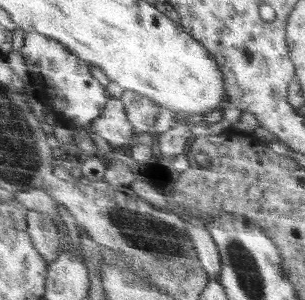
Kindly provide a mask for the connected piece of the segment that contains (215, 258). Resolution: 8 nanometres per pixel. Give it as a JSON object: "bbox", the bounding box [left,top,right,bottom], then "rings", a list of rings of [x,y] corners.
{"bbox":[187,222,223,279],"rings":[[[189,222],[187,232],[189,232],[191,240],[195,242],[199,258],[211,279],[220,279],[223,271],[223,258],[214,235],[208,229],[197,227]]]}

